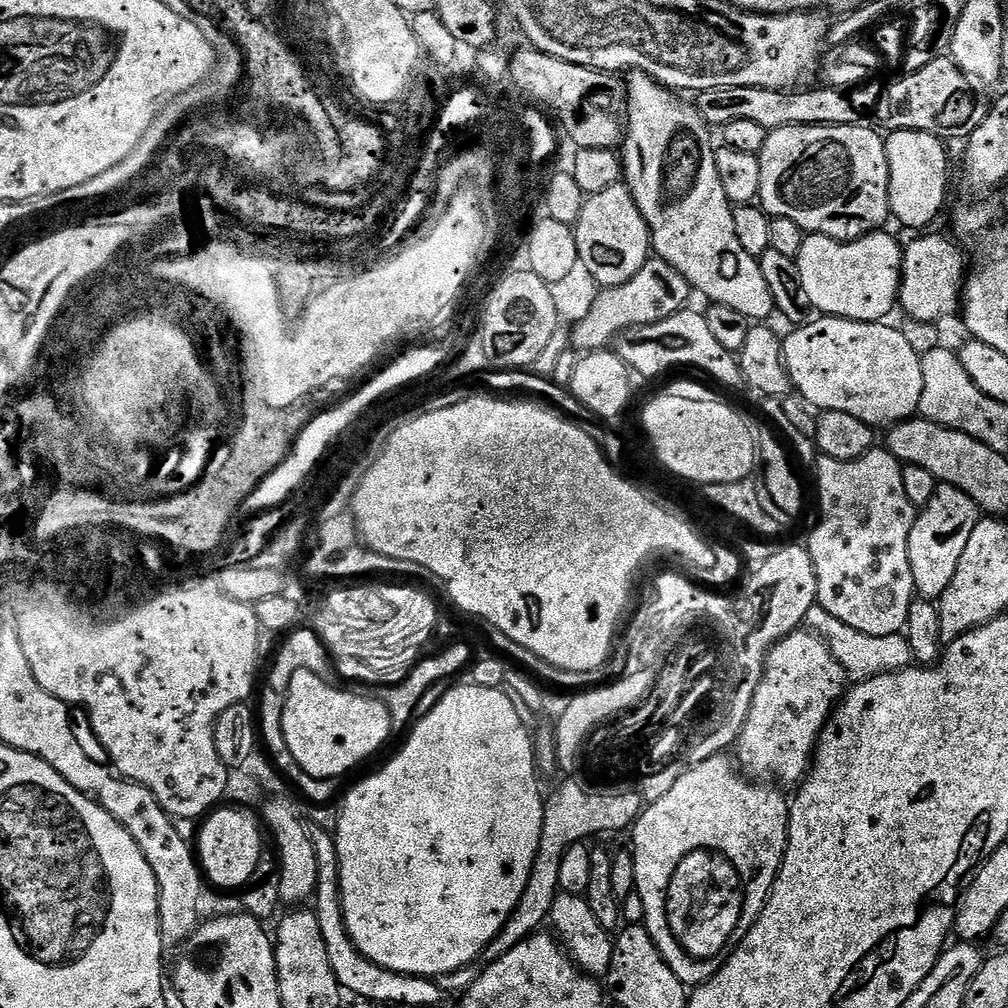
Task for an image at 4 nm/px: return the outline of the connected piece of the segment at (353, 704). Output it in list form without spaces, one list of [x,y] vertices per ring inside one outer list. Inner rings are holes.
[[[298,670],[298,674],[290,678],[287,692],[283,693],[284,709],[278,712],[286,746],[290,746],[294,762],[298,762],[306,774],[325,782],[374,755],[394,732],[388,705],[383,699],[355,696],[334,685],[310,674],[310,670]]]

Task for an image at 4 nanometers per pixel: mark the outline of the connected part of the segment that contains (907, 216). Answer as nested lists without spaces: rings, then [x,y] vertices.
[[[918,130],[887,133],[886,162],[890,162],[891,219],[904,228],[928,230],[940,216],[948,196],[948,152],[945,141]]]

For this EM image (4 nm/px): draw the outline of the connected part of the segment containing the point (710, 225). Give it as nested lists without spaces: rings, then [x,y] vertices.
[[[629,71],[626,79],[628,79],[628,124],[626,120],[626,135],[622,140],[622,180],[627,184],[630,194],[634,198],[634,202],[638,206],[638,210],[642,212],[642,218],[646,220],[646,226],[652,235],[652,252],[659,259],[666,261],[682,276],[686,278],[686,282],[697,293],[708,299],[712,304],[721,304],[722,306],[730,306],[730,310],[738,310],[738,314],[742,314],[749,322],[764,322],[768,315],[773,315],[776,303],[770,294],[770,288],[766,286],[766,278],[762,278],[762,270],[760,269],[760,261],[755,256],[746,254],[746,250],[742,250],[742,242],[738,242],[738,234],[734,234],[734,205],[726,198],[726,190],[722,190],[722,178],[718,178],[718,166],[716,165],[716,148],[712,144],[712,136],[709,125],[705,124],[697,111],[695,103],[688,104],[683,95],[677,94],[673,89],[665,88],[663,84],[656,83],[651,76],[647,76],[644,72]]]

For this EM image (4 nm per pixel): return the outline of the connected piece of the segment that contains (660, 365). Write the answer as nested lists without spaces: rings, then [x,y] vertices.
[[[685,310],[662,322],[654,322],[641,328],[627,328],[616,337],[614,351],[637,377],[660,376],[663,372],[670,371],[675,364],[685,364],[688,368],[701,368],[706,375],[713,376],[718,383],[725,384],[728,388],[744,384],[739,359],[710,335],[706,318],[699,311],[696,313]]]

